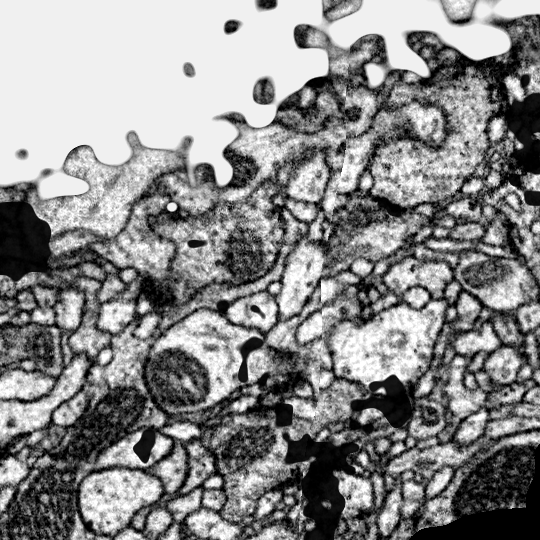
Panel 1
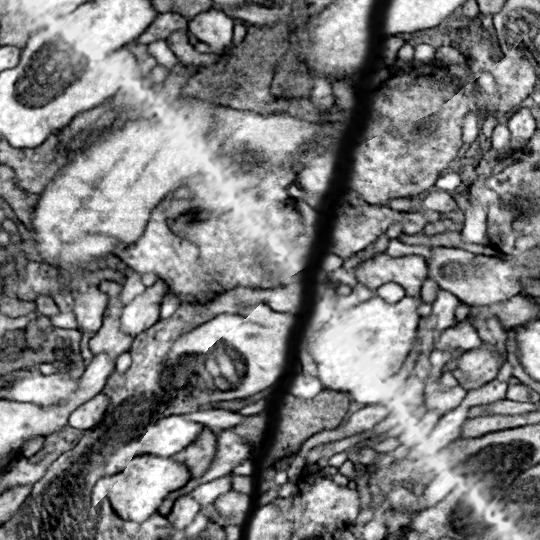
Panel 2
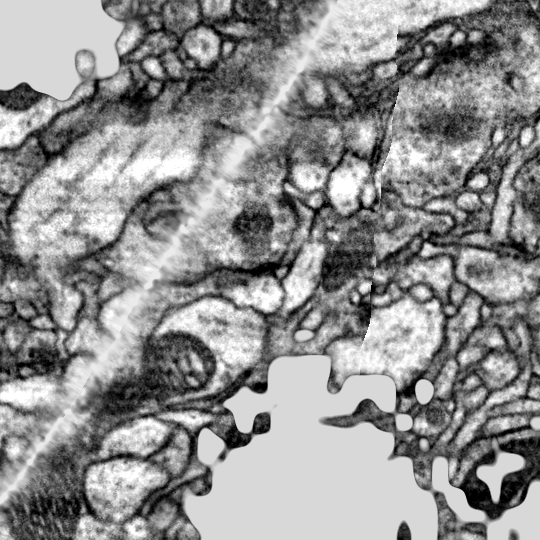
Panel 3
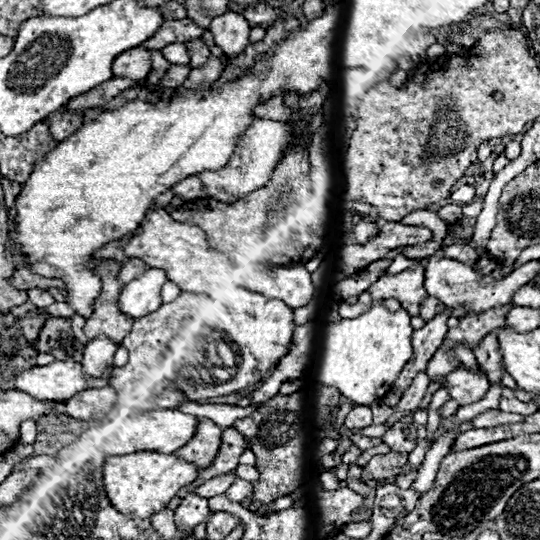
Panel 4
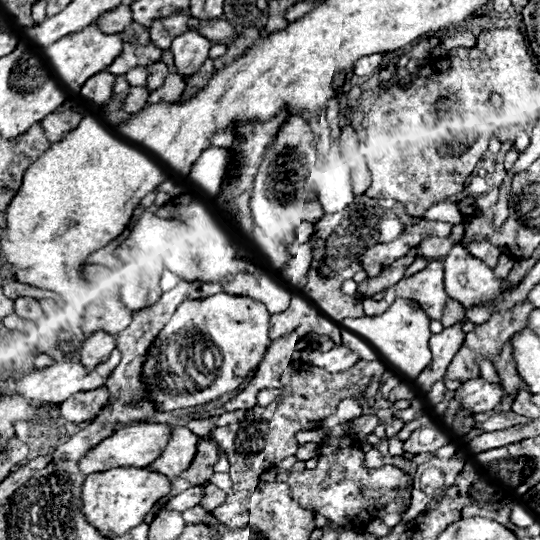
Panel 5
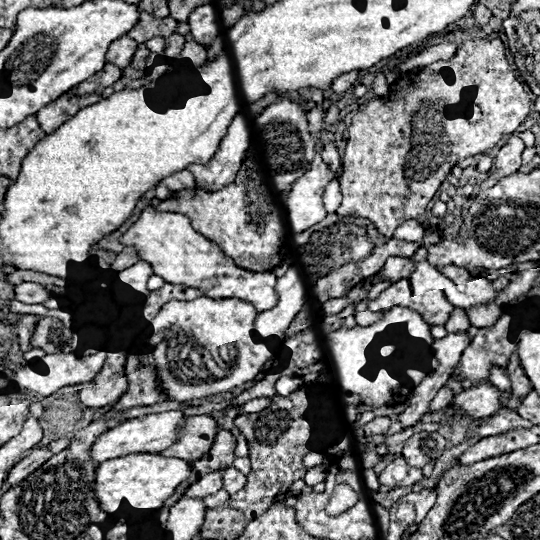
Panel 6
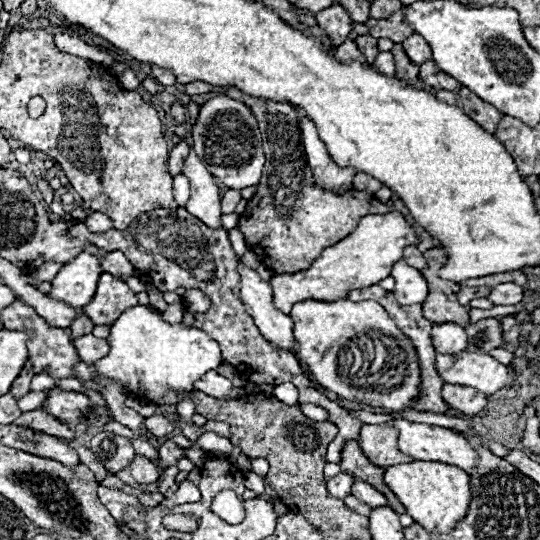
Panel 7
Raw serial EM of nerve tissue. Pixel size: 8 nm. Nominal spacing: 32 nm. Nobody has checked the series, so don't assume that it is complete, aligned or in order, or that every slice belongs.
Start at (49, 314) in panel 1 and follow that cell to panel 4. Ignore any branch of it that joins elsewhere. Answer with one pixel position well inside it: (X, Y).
(60, 309)

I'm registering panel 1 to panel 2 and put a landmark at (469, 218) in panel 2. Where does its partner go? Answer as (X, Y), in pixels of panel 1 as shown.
(491, 222)

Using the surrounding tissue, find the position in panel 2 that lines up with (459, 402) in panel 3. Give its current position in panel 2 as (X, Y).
(432, 404)

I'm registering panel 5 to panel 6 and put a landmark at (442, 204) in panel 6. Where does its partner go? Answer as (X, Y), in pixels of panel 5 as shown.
(479, 181)

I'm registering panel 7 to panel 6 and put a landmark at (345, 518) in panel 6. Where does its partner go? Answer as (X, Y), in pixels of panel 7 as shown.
(222, 525)

